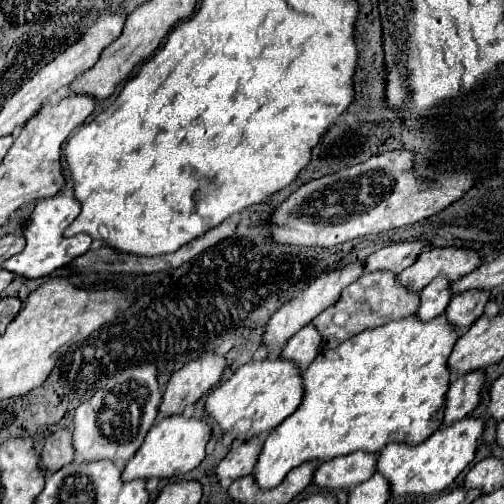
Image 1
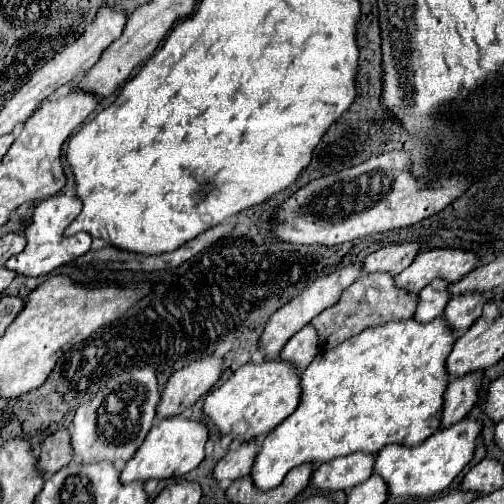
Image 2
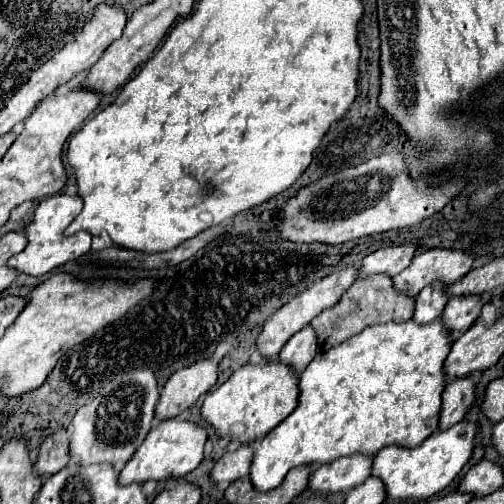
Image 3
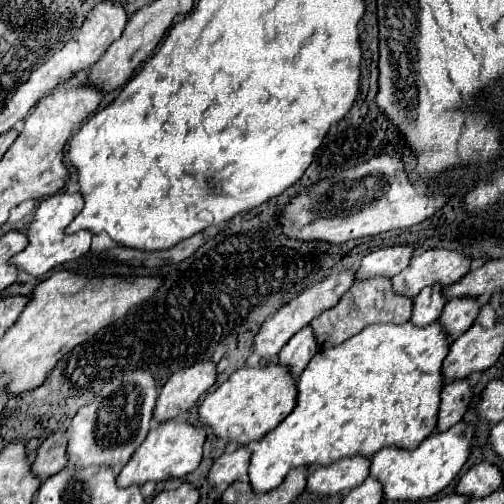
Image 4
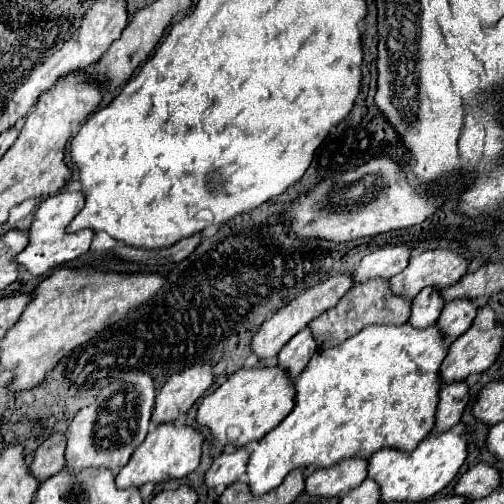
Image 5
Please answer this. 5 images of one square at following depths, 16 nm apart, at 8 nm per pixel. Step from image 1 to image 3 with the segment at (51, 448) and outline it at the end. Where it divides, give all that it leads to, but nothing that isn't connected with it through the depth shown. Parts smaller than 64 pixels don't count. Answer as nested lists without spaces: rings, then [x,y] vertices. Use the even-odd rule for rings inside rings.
[[[58,430],[42,442],[38,458],[34,462],[34,472],[42,480],[46,480],[54,472],[60,472],[66,464],[68,464],[68,434],[66,430]]]

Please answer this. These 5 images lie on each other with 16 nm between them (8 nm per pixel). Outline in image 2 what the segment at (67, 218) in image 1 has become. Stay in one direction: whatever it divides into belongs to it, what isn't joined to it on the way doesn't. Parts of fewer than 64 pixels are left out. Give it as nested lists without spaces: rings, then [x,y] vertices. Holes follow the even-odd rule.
[[[54,194],[46,200],[40,200],[38,206],[34,208],[34,214],[32,214],[32,220],[28,224],[28,228],[24,230],[26,234],[26,248],[12,256],[6,266],[10,270],[16,270],[18,274],[26,274],[26,276],[46,276],[50,274],[52,270],[56,270],[58,266],[64,266],[76,258],[80,258],[82,254],[86,254],[90,250],[90,242],[92,242],[92,236],[88,232],[80,232],[80,234],[74,234],[74,236],[64,236],[64,230],[68,228],[68,224],[80,214],[80,198],[78,196],[66,196],[66,194]]]

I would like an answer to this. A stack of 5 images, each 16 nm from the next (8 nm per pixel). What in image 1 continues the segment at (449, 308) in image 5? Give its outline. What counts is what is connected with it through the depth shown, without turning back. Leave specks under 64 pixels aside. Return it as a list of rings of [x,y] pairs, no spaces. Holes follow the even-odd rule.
[[[464,292],[460,296],[452,296],[444,314],[448,322],[460,332],[462,328],[466,330],[470,324],[476,322],[476,318],[482,316],[486,302],[488,302],[486,292]]]

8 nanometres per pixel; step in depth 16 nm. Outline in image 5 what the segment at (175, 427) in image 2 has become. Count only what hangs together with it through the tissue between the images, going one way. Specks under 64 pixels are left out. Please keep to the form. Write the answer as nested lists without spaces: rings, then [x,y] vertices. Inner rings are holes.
[[[170,422],[170,424],[160,424],[160,426],[152,428],[148,432],[146,440],[140,444],[140,448],[136,448],[136,452],[132,454],[132,460],[118,472],[116,486],[118,488],[132,488],[132,486],[140,488],[148,482],[160,484],[160,482],[178,480],[178,478],[188,476],[200,464],[202,440],[204,440],[204,436],[186,424],[176,426],[174,422]]]

